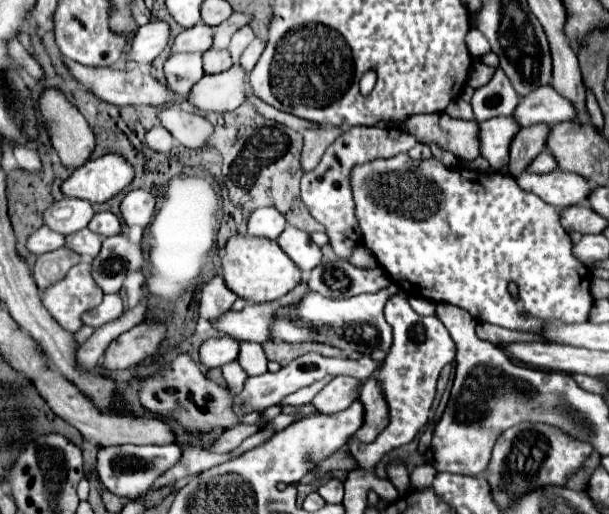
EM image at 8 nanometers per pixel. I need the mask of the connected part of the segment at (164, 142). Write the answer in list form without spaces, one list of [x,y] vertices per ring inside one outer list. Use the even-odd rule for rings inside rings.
[[[153,127],[151,131],[147,131],[145,141],[147,141],[149,149],[153,149],[157,153],[169,153],[173,147],[173,137],[163,127]]]

